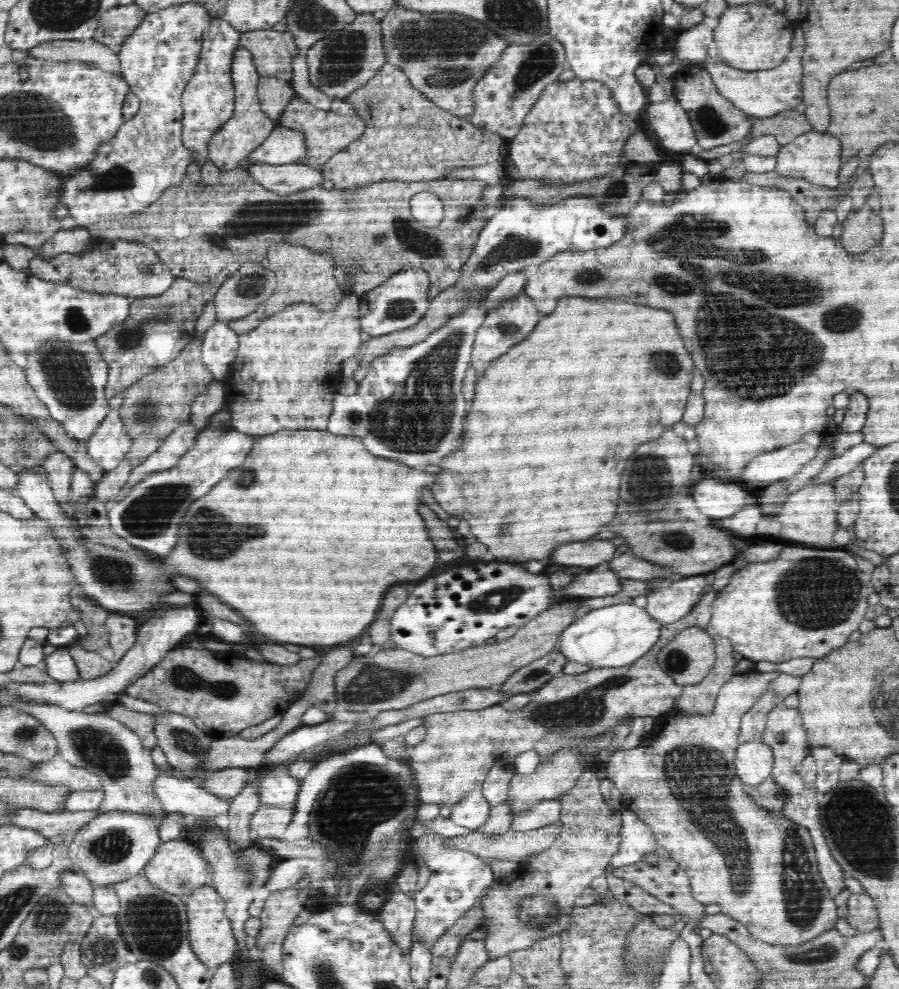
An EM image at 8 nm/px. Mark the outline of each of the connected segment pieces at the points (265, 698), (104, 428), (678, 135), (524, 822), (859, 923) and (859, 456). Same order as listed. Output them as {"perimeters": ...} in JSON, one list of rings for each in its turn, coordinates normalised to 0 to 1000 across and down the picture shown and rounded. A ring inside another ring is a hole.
{"perimeters":[[[[196,655],[142,693],[138,702],[175,712],[187,720],[210,724],[236,748],[263,744],[305,722],[315,722],[337,702],[338,696],[334,694],[339,695],[347,681],[347,677],[338,675],[338,667],[323,673],[289,669],[294,668],[270,657],[241,660],[231,656]]],[[[123,414],[111,426],[106,439],[96,445],[96,452],[100,462],[118,478],[140,465],[139,460],[147,453],[147,442],[140,438],[131,415]]],[[[751,99],[723,104],[721,125],[730,133],[734,146],[744,153],[769,154],[775,151],[775,141],[765,115]]],[[[605,808],[592,815],[590,819],[581,819],[571,825],[567,839],[587,840],[596,839],[623,827],[625,812],[622,808]]],[[[948,903],[942,911],[942,919],[941,930],[954,943],[978,938],[978,926],[971,908],[966,903]]],[[[959,447],[941,455],[935,461],[925,461],[924,465],[919,467],[914,477],[903,484],[908,489],[927,488],[932,483],[940,481],[952,475],[963,463],[968,463],[976,454],[971,449]]]]}

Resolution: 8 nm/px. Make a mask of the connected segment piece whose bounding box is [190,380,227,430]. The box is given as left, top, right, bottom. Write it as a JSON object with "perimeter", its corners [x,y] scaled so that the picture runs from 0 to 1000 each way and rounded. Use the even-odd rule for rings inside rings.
{"perimeter":[[[239,384],[217,402],[217,406],[212,411],[211,427],[219,434],[227,434],[232,427],[232,423],[250,411],[251,396],[249,388]]]}

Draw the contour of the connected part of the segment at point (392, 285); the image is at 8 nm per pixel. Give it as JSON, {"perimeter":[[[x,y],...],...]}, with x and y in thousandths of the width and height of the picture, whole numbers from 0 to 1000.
{"perimeter":[[[454,270],[436,277],[423,289],[415,290],[400,300],[402,334],[414,341],[422,341],[461,330],[478,311],[478,289],[477,277],[466,270]]]}

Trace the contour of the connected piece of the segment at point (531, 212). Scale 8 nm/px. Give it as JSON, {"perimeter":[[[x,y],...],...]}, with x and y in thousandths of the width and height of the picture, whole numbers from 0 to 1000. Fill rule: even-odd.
{"perimeter":[[[576,197],[541,223],[509,284],[515,284],[518,294],[523,296],[538,290],[548,292],[563,278],[583,273],[592,267],[603,267],[617,257],[683,248],[699,237],[694,216],[674,213],[672,205],[665,200],[657,200],[657,197],[634,198],[623,204],[595,204],[595,201]]]}

